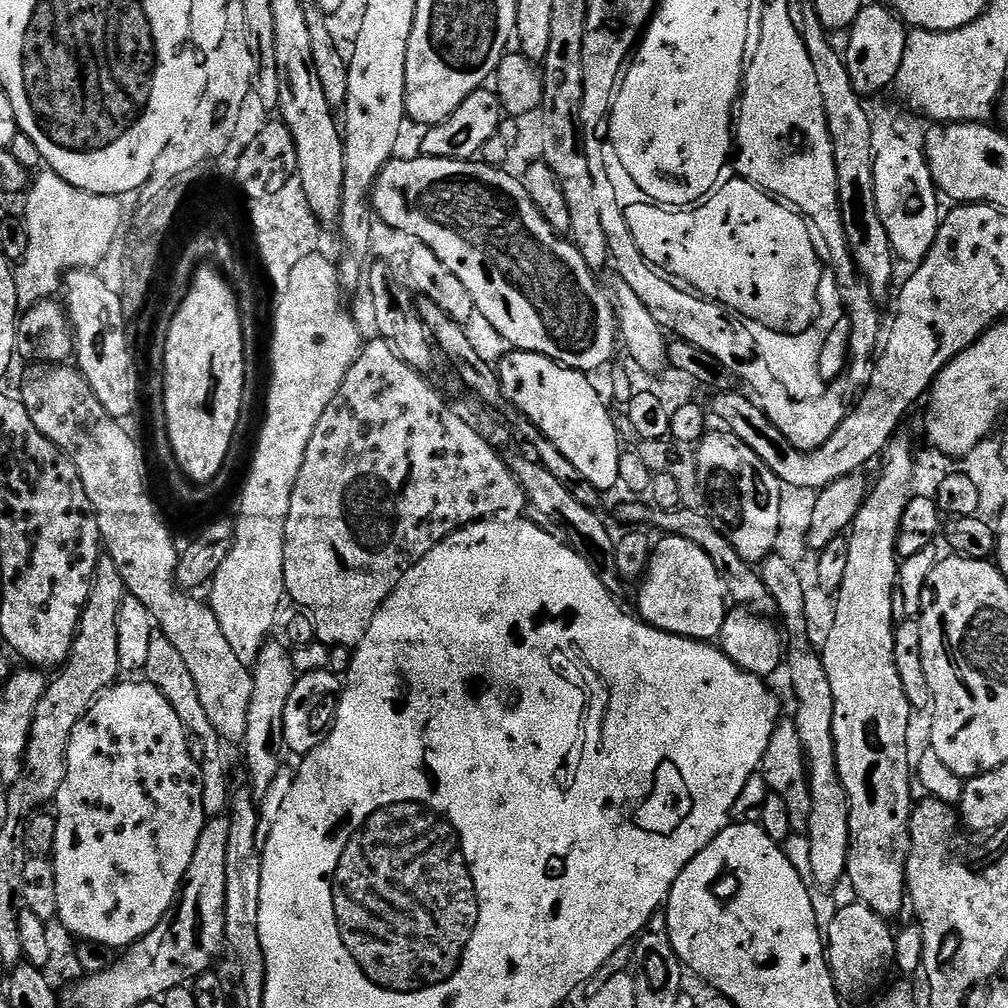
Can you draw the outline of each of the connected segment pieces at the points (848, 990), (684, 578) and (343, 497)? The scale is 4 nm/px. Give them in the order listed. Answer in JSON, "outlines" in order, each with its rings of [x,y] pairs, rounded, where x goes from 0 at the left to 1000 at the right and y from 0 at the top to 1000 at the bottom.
{"outlines":[[[[846,895],[830,900],[827,919],[819,927],[819,943],[821,946],[821,960],[829,975],[829,982],[834,989],[845,992],[857,992],[873,976],[877,963],[886,959],[889,950],[889,931],[886,922],[881,922],[882,914],[863,903],[858,897]]],[[[660,531],[659,536],[651,536],[647,545],[647,557],[643,559],[643,566],[640,567],[635,583],[635,607],[634,614],[658,627],[664,627],[670,631],[679,631],[682,635],[696,635],[706,637],[711,634],[718,620],[720,602],[720,579],[714,568],[708,562],[706,555],[695,544],[688,542],[688,538],[681,538],[681,534]]],[[[369,335],[357,346],[357,354],[349,360],[335,391],[323,403],[323,411],[315,415],[312,431],[308,431],[308,442],[304,442],[304,454],[300,466],[296,466],[296,478],[292,478],[292,490],[288,490],[288,510],[284,514],[282,527],[282,585],[285,594],[295,599],[295,604],[309,610],[313,622],[313,635],[324,641],[337,640],[352,644],[357,638],[371,609],[383,597],[383,593],[399,577],[399,573],[433,540],[438,540],[444,532],[449,532],[455,524],[470,520],[473,516],[495,513],[497,510],[516,510],[522,504],[520,487],[505,466],[501,453],[495,452],[480,438],[476,429],[471,429],[450,406],[424,381],[418,370],[412,369],[381,337]]]]}

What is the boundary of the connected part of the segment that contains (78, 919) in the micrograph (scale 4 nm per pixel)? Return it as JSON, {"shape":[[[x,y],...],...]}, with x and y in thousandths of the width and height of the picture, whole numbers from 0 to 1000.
{"shape":[[[127,673],[122,677],[116,677],[111,682],[100,687],[99,691],[91,697],[89,704],[73,720],[73,728],[69,728],[69,740],[67,741],[67,759],[65,760],[65,772],[58,784],[54,795],[56,810],[54,809],[54,830],[56,829],[56,874],[58,875],[58,903],[56,908],[59,916],[63,916],[69,924],[80,934],[104,937],[112,942],[123,942],[140,933],[163,909],[171,902],[175,890],[183,875],[183,868],[187,865],[188,855],[192,851],[192,843],[196,839],[196,831],[200,827],[204,811],[200,800],[200,780],[202,772],[199,759],[190,751],[187,743],[188,727],[182,716],[173,708],[173,700],[165,696],[165,692],[152,679],[148,679],[139,673]]]}

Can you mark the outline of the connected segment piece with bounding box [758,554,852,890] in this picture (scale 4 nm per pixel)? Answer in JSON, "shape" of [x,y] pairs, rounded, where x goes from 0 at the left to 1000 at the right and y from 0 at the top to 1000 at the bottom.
{"shape":[[[767,550],[757,556],[752,566],[760,585],[768,593],[772,611],[778,614],[777,622],[780,627],[782,622],[781,630],[790,631],[784,635],[780,659],[781,662],[786,662],[786,683],[790,686],[788,715],[800,747],[803,786],[807,792],[807,806],[800,818],[800,828],[804,835],[804,856],[812,879],[829,883],[833,876],[838,876],[841,868],[841,845],[845,842],[845,831],[841,811],[841,789],[831,768],[825,727],[827,692],[823,685],[823,673],[819,673],[814,648],[811,644],[809,647],[802,640],[802,595],[798,592],[798,575],[793,571],[792,563],[784,562],[778,555]]]}

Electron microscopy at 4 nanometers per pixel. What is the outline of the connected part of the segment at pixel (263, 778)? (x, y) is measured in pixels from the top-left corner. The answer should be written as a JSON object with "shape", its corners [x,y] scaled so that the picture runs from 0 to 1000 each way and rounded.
{"shape":[[[267,637],[256,649],[254,658],[249,664],[250,691],[248,704],[244,708],[244,728],[240,735],[242,742],[242,758],[250,772],[248,781],[251,791],[257,792],[268,784],[268,776],[272,776],[278,767],[280,755],[284,750],[282,737],[282,713],[284,712],[284,696],[292,685],[296,668],[290,656],[290,647],[285,638]]]}

